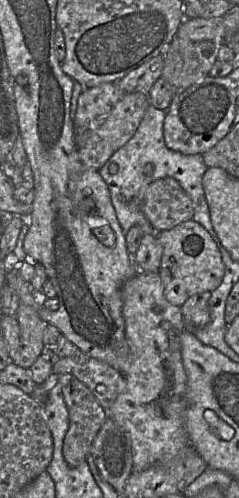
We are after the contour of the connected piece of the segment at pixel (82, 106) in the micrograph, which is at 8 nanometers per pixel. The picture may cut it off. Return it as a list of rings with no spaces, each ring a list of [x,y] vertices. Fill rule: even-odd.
[[[115,83],[84,89],[78,98],[76,114],[72,120],[74,141],[81,163],[99,171],[134,136],[149,106],[149,95],[122,92]]]

